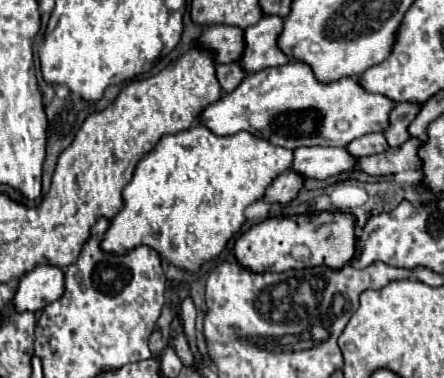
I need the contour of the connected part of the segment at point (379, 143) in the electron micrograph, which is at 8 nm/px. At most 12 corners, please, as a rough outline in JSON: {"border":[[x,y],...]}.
{"border":[[382,132],[346,144],[352,156],[382,154],[388,142]]}

